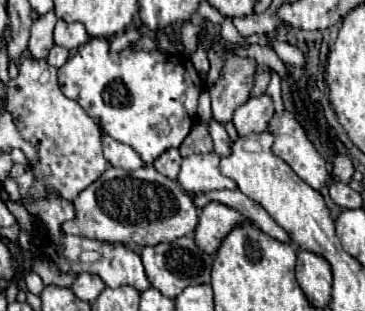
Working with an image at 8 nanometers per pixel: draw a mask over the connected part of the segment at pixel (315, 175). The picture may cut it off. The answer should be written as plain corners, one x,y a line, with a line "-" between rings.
290,112
274,114
268,130
276,134
272,148
274,154
280,156
306,184
310,184
314,190
320,190
328,180
326,162
306,138
306,132
298,120

